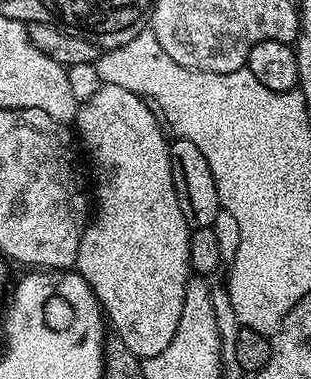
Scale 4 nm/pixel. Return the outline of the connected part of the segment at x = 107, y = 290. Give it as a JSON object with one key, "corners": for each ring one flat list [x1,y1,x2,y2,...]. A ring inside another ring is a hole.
{"corners":[[101,84,100,89,77,108,74,129,83,152,84,149,88,152,89,159,93,161,92,169,96,172,94,212,84,228,74,269,82,279,86,279,100,300,107,324,116,328,113,329,115,336,120,337,136,357,147,359,158,355,158,351,163,351,170,344,170,339,174,339,190,276,190,227,182,215,174,187,172,160,168,154,170,141,164,138,162,121,150,113,145,98,134,91,126,91,126,87,106,84]]}

